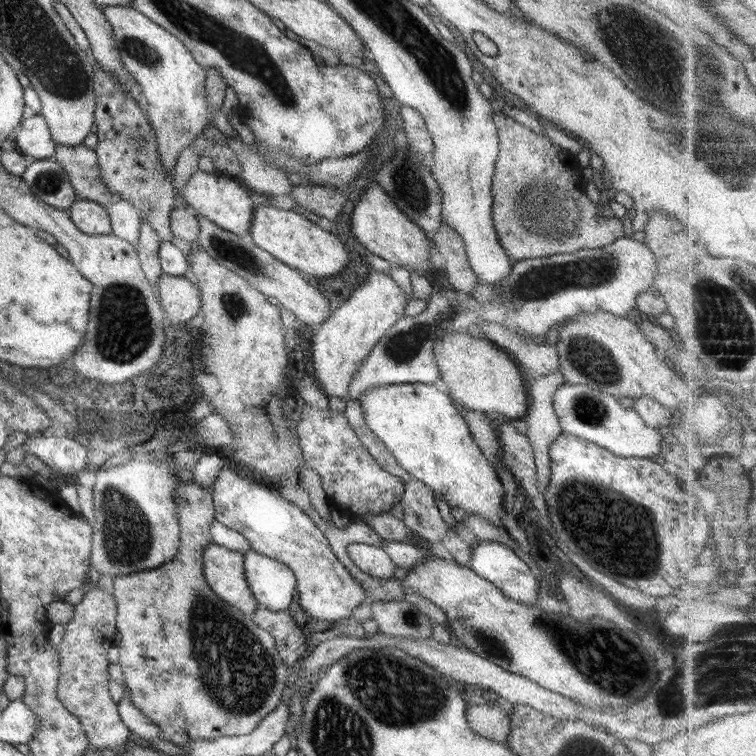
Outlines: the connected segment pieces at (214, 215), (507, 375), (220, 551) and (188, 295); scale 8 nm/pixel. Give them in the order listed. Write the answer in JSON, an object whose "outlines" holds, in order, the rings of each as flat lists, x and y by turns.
{"outlines":[[[200,169,188,179,186,185,182,187,187,205,202,216,206,216,224,230,235,235,249,238,250,227,254,220,255,206,250,198,249,191,236,177,228,177,224,174,211,172,206,173]],[[458,331,442,336,433,351,441,376,440,385,464,410,500,412,508,418,525,418,529,398,524,386,525,374,510,354,488,339]],[[212,543,202,550,202,559,208,587,224,602,252,616,259,604,248,587,244,554]],[[160,274,157,295,164,309,167,326,186,325,201,310,201,293,194,282,189,276]]]}

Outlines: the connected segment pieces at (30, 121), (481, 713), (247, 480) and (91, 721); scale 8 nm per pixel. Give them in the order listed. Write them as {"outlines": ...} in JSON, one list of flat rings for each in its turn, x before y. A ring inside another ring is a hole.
{"outlines":[[[40,114,22,119,22,128,16,136,16,150,30,160,44,160,52,158,56,152,46,119]],[[496,702,481,705,470,703,466,710,466,719,476,735,506,744,511,717]],[[232,464,220,469,212,488,214,488,215,520,244,535,250,542,252,551,272,557,292,569,297,581,295,604,300,604,310,617,316,620,339,621,341,618,350,617,353,610,367,600,365,588,350,575,347,567,335,555,325,534,318,529,308,514,291,501,284,499,278,490,273,490,249,477]],[[96,583,75,606,73,617,66,623,63,640,58,647,61,667,56,695,66,710,81,722,90,744,105,755,122,746,131,733,122,722,118,705,109,691,111,679,108,675,108,654,110,647,117,643,116,618,114,594,107,594]]]}

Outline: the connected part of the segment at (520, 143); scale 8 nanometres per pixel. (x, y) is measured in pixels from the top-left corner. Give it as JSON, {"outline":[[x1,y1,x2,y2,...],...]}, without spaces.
{"outline":[[494,114,494,124,500,136,500,148,492,178,492,220,498,233,498,241,513,263,586,248,602,248,624,237,622,221,616,217,603,217,599,206,588,199,582,175,583,167,577,164,573,154,552,144,546,134,536,134,508,116]]}

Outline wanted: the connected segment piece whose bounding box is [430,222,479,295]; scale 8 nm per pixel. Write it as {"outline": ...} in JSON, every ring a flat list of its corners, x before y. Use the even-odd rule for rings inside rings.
{"outline":[[440,222,440,228,432,232,430,239,446,262,443,270,448,276,448,284,454,291,468,295,474,293,479,280,468,262,464,240,450,226,446,226,446,222]]}

